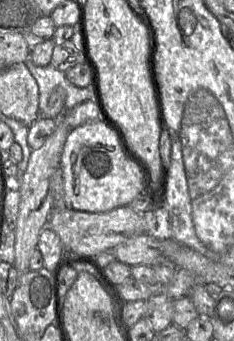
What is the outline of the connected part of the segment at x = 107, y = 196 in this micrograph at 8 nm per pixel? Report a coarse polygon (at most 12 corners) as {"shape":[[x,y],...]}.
{"shape":[[100,120],[70,131],[60,167],[69,209],[140,198],[140,169]]}

